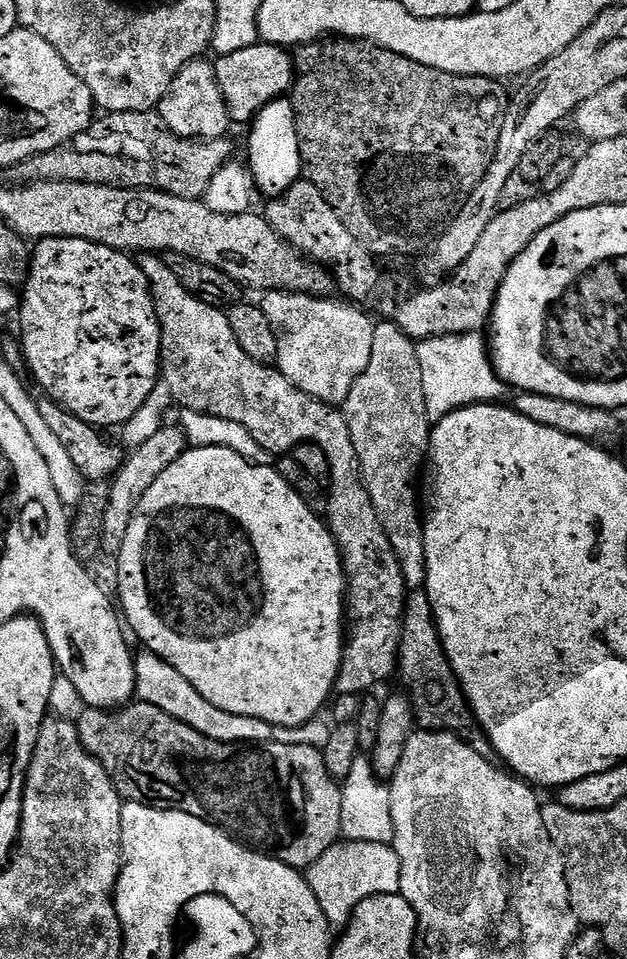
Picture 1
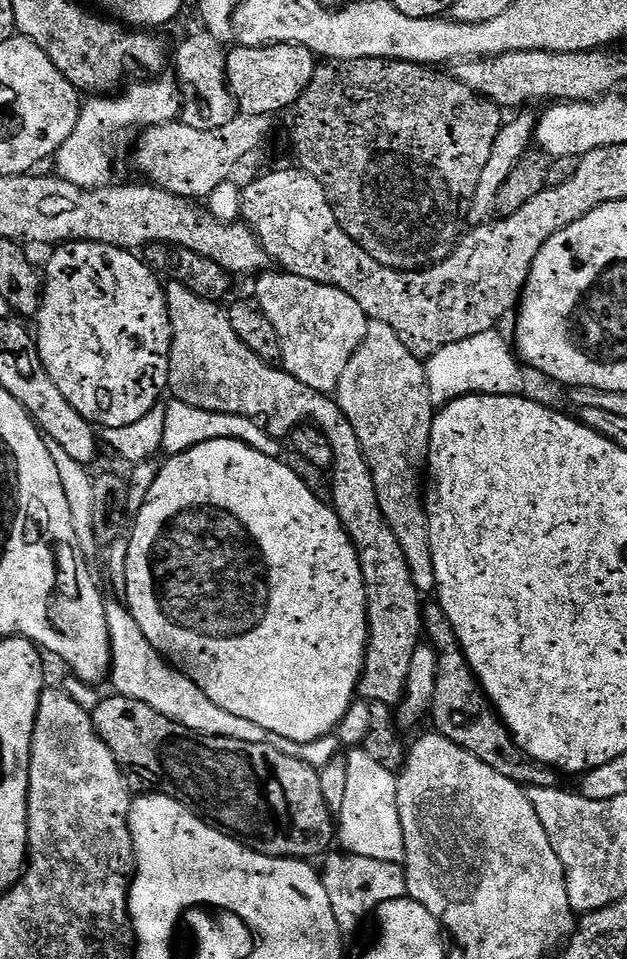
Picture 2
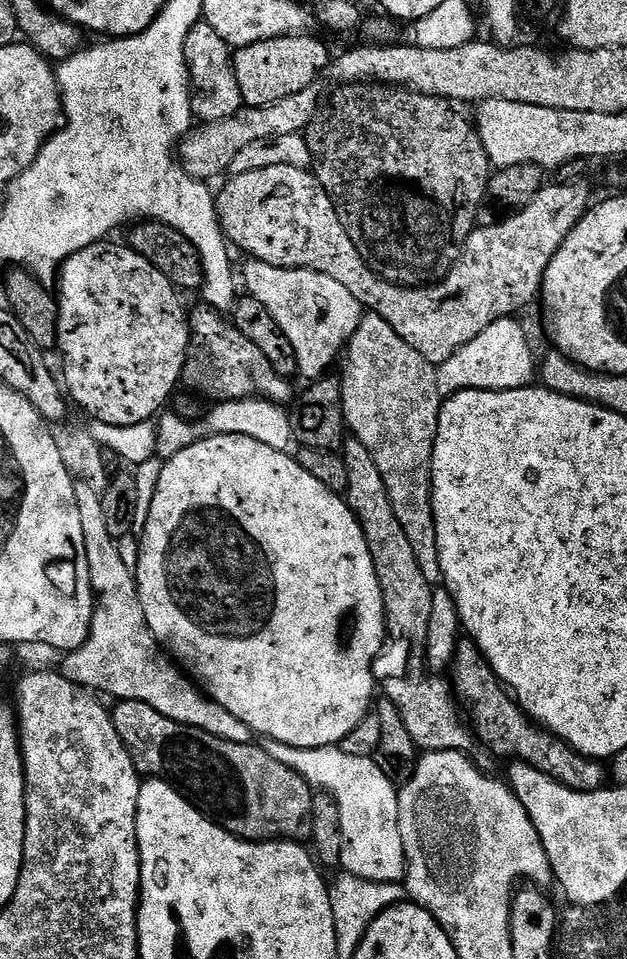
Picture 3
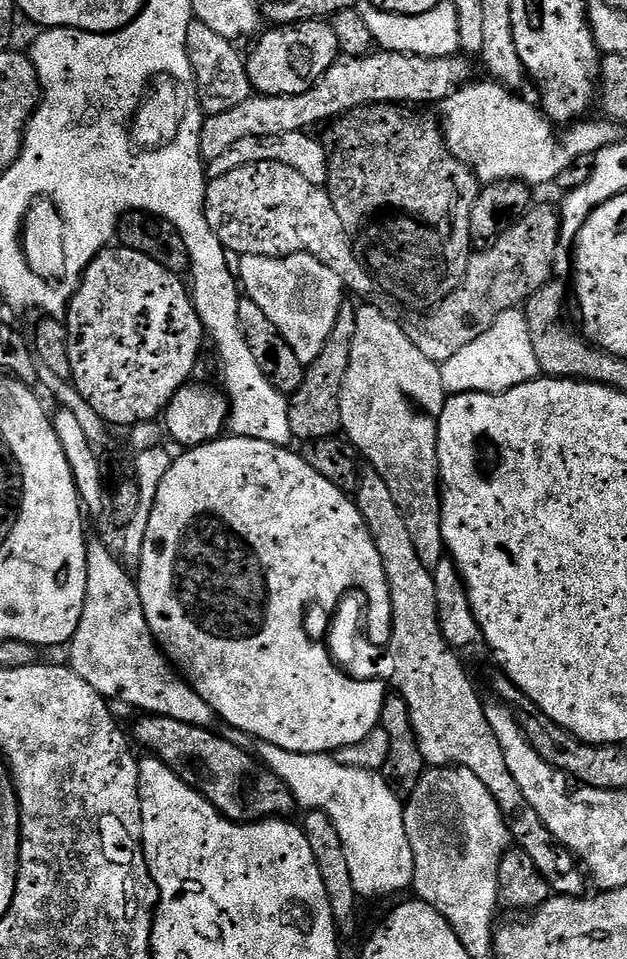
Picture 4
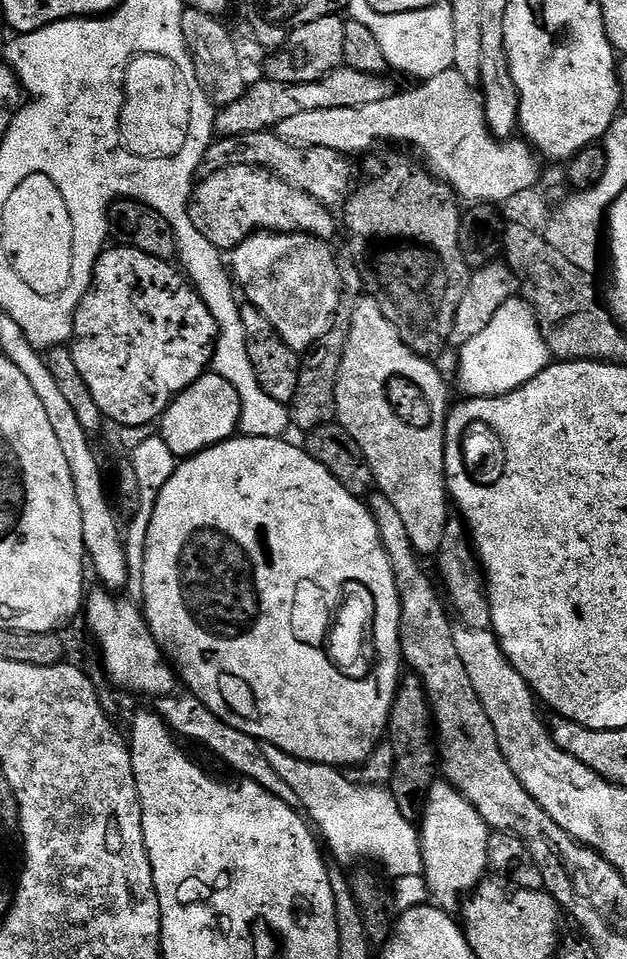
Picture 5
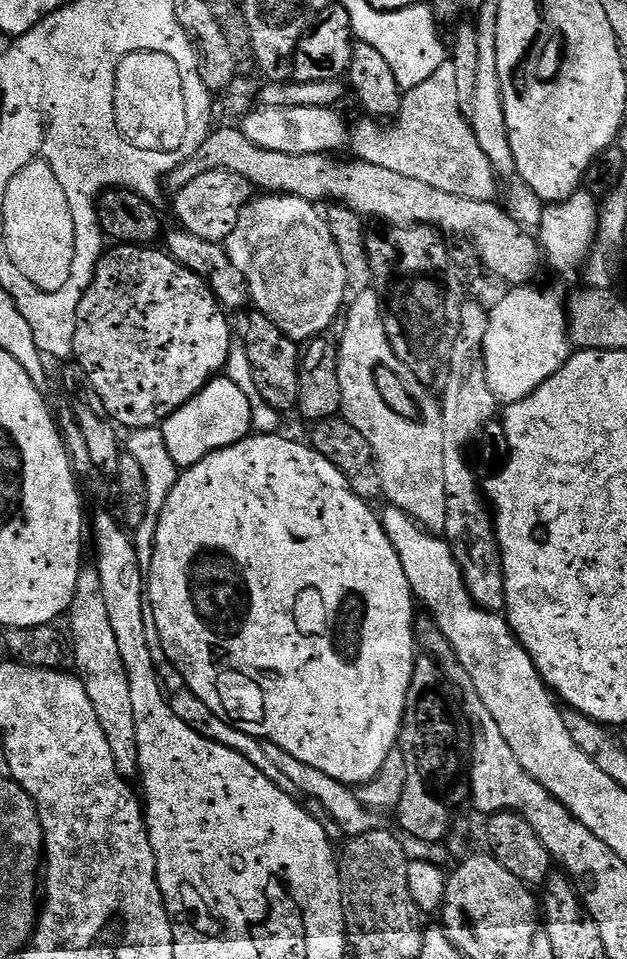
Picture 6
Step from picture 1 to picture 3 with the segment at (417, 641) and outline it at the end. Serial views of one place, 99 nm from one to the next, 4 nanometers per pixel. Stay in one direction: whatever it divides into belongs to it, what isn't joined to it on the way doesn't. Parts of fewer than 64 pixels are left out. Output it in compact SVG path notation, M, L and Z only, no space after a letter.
M471 638L456 641L456 653L450 669L450 687L475 739L479 743L481 740L485 744L481 745L493 757L512 756L508 758L515 758L526 766L534 766L534 770L542 770L542 774L575 792L599 792L605 787L605 765L576 752L565 740L553 736L529 718L516 703L512 693L504 687L498 674L494 674L490 662Z

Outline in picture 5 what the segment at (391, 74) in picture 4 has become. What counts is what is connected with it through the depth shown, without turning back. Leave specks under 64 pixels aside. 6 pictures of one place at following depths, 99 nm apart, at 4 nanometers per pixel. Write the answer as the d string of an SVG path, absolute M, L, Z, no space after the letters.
M347 66L334 69L318 82L305 84L283 84L277 80L261 78L256 85L245 87L244 96L238 102L223 105L216 113L215 135L241 136L255 132L274 130L286 118L294 114L302 114L306 110L330 110L331 108L353 108L354 106L370 106L373 102L382 102L382 98L394 95L394 87L387 75L371 76Z

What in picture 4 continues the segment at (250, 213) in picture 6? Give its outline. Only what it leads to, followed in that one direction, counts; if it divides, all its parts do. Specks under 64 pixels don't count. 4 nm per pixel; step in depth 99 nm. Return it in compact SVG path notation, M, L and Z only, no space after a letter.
M305 252L289 256L242 256L238 263L243 295L258 302L266 318L278 326L282 338L294 346L298 362L305 366L314 362L314 358L322 354L322 346L326 346L326 338L330 338L330 330L334 330L340 307L346 302L346 289L338 274Z

